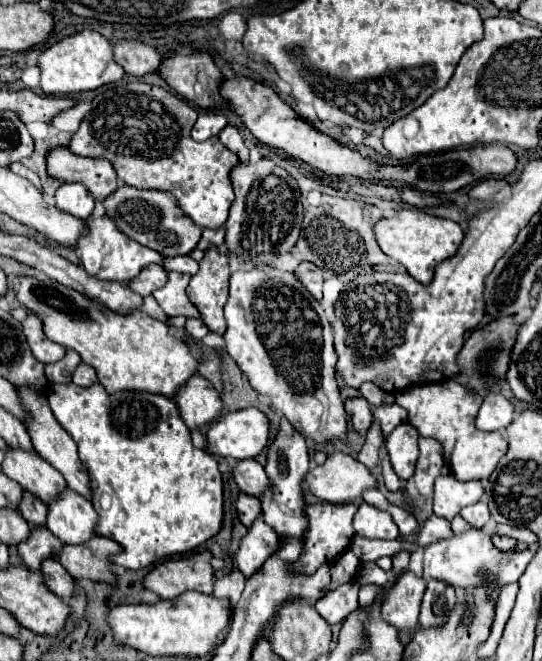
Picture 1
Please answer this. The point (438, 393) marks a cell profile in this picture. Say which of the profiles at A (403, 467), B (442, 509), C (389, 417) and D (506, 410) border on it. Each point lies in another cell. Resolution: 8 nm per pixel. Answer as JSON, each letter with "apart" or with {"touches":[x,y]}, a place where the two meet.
{"A":{"touches":[414,427]},"B":{"touches":[466,480]},"C":{"touches":[402,407]},"D":{"touches":[475,419]}}

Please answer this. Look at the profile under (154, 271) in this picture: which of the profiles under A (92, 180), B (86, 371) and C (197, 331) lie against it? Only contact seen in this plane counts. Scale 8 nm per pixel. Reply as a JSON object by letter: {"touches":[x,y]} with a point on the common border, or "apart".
{"A":"apart","B":"apart","C":"apart"}

